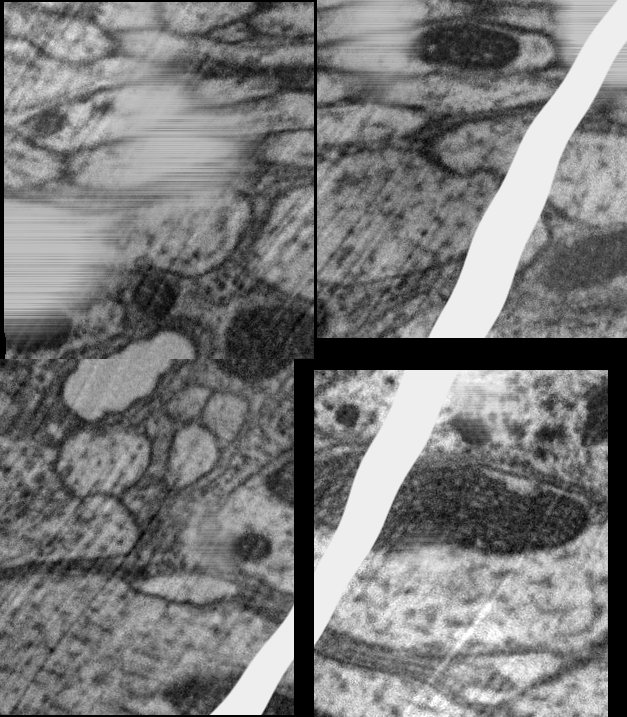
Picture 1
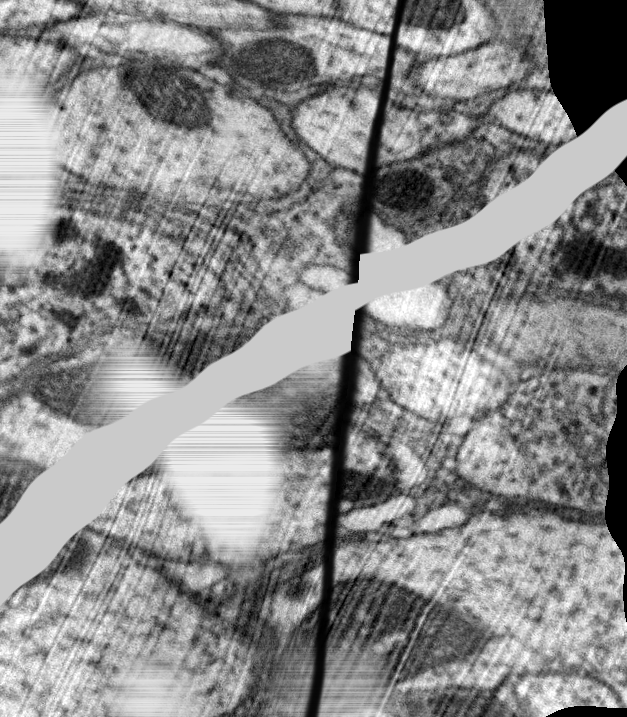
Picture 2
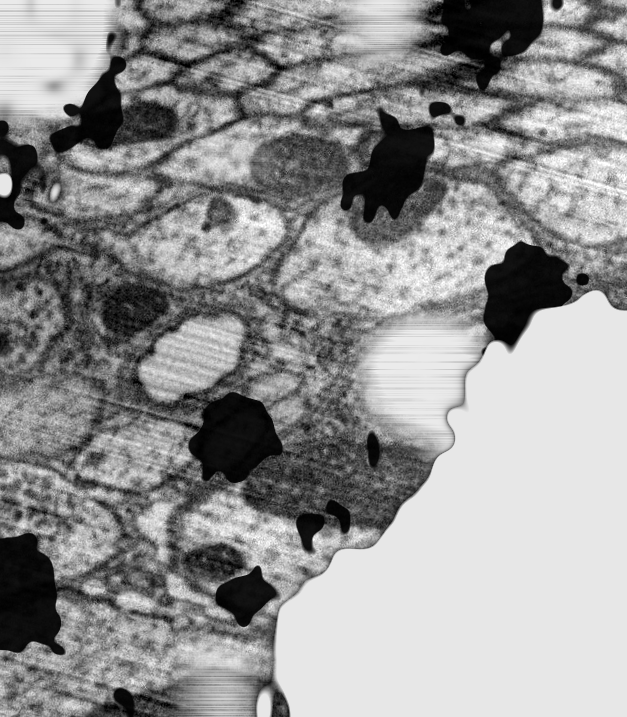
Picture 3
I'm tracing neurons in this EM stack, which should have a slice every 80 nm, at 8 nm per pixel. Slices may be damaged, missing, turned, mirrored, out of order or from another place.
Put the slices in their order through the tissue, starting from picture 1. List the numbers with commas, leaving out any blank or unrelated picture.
1, 2, 3

